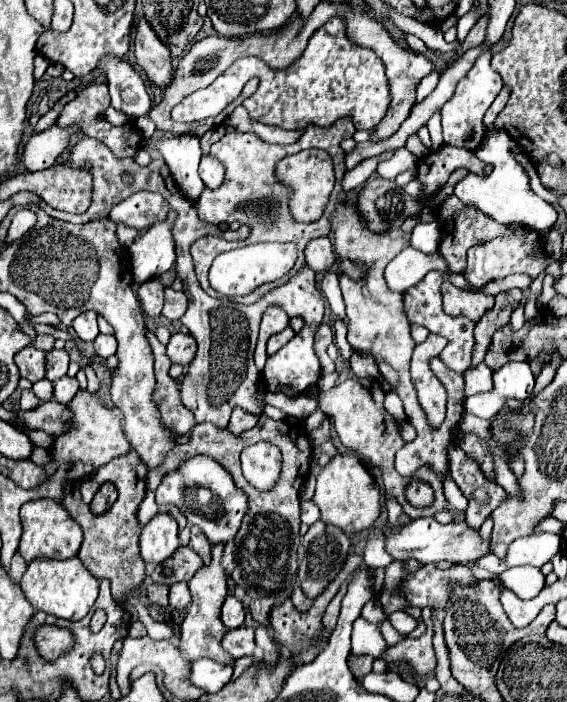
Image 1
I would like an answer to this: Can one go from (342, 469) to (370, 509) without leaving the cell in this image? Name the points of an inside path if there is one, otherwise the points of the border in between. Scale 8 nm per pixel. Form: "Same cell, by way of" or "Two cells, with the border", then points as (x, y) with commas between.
Same cell, by way of (351, 484)

